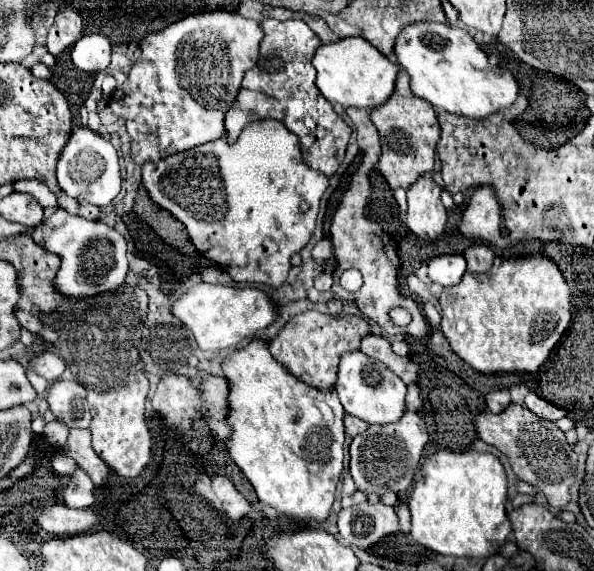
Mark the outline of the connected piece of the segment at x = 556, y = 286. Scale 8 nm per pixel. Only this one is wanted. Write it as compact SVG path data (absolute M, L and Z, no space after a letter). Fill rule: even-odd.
M545 255L497 257L487 273L465 273L455 287L441 291L441 329L451 349L475 371L537 371L571 321L569 285Z

